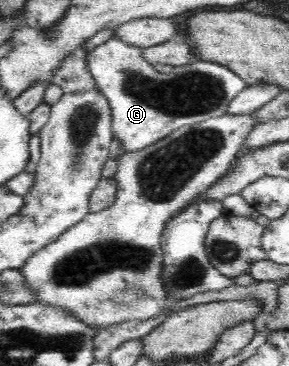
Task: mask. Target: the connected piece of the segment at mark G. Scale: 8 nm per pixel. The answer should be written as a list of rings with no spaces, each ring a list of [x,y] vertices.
[[[116,38],[88,54],[88,67],[96,86],[111,107],[114,137],[120,140],[126,154],[147,148],[178,128],[225,114],[230,102],[248,85],[227,67],[195,56],[189,64],[174,66],[168,77],[146,61],[143,54],[143,49],[128,46]]]

